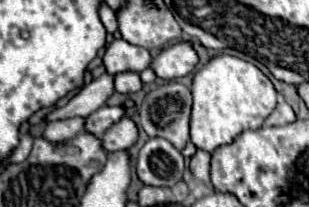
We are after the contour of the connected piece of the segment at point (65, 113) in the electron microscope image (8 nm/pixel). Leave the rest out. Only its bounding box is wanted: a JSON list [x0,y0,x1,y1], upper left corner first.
[44,74,114,120]

